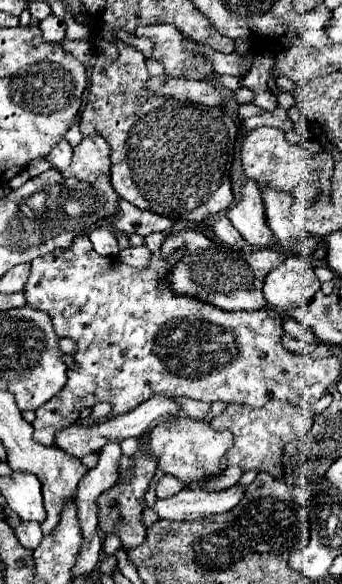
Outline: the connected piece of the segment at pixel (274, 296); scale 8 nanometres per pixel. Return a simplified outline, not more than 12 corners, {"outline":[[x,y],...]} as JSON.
{"outline":[[289,255],[263,283],[267,303],[305,305],[321,283],[303,255]]}

